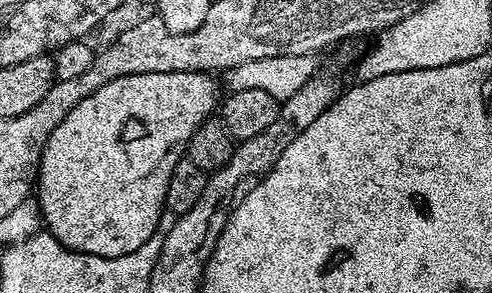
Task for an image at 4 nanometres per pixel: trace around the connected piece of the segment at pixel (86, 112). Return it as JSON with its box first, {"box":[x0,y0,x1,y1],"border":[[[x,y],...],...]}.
{"box":[36,71,220,257],"border":[[[192,71],[124,75],[120,79],[112,79],[112,83],[104,83],[104,87],[100,87],[100,91],[92,91],[92,95],[80,99],[80,103],[76,103],[76,107],[72,107],[72,111],[68,111],[68,115],[64,115],[60,127],[56,127],[56,131],[52,131],[52,135],[48,135],[48,143],[44,147],[40,159],[36,200],[38,209],[42,212],[42,225],[45,232],[51,233],[61,245],[72,251],[100,255],[101,257],[128,255],[132,251],[136,251],[136,247],[144,247],[144,243],[148,243],[148,239],[152,239],[152,235],[157,231],[160,215],[166,209],[168,179],[172,179],[172,171],[176,167],[176,163],[185,158],[188,143],[192,139],[192,135],[196,135],[196,127],[200,127],[200,123],[211,120],[213,113],[210,112],[213,109],[215,112],[219,108],[220,93],[217,93],[218,85],[212,78],[210,73],[193,73]]]}

